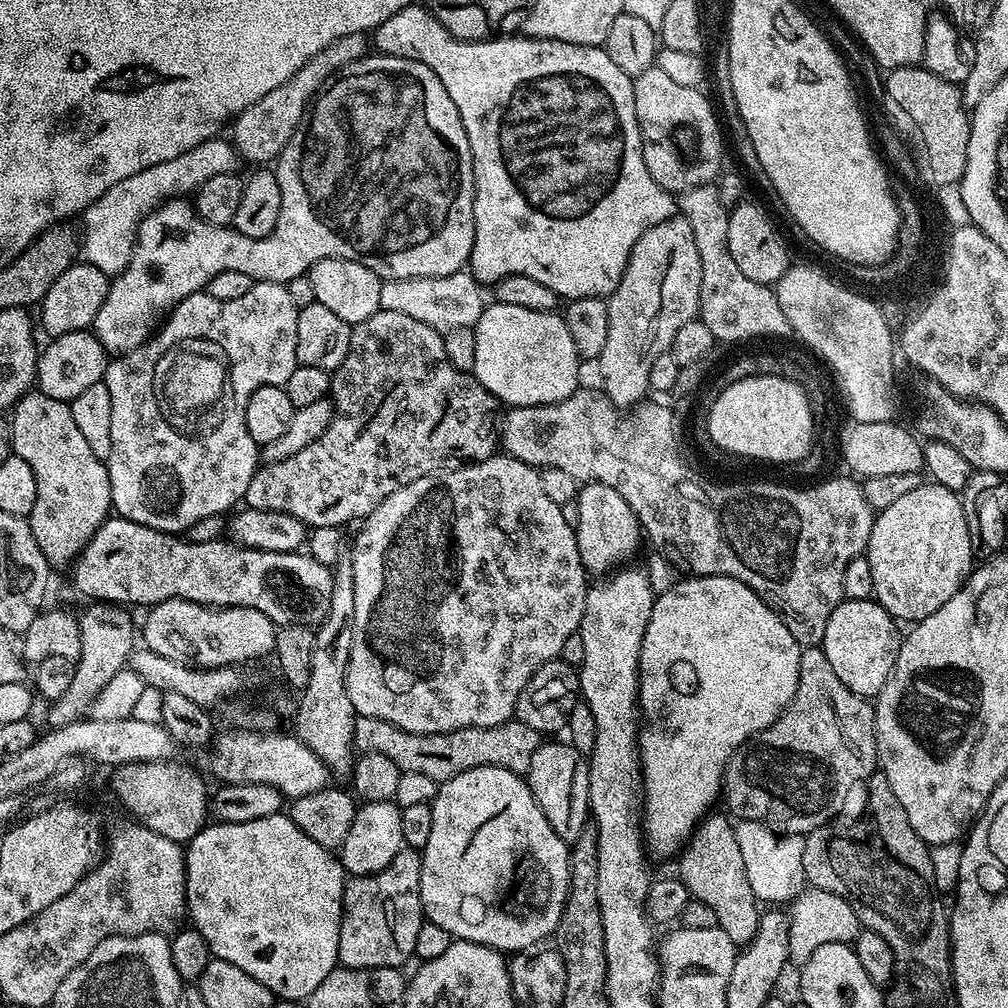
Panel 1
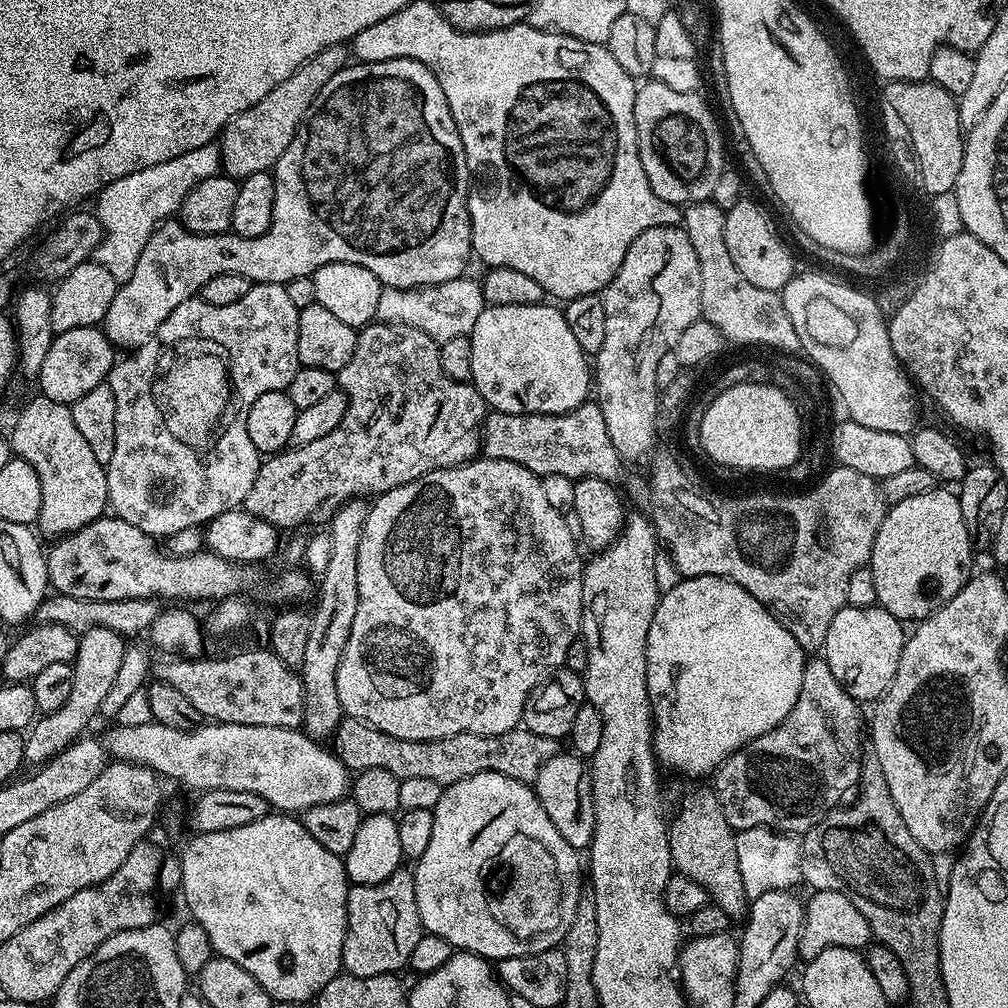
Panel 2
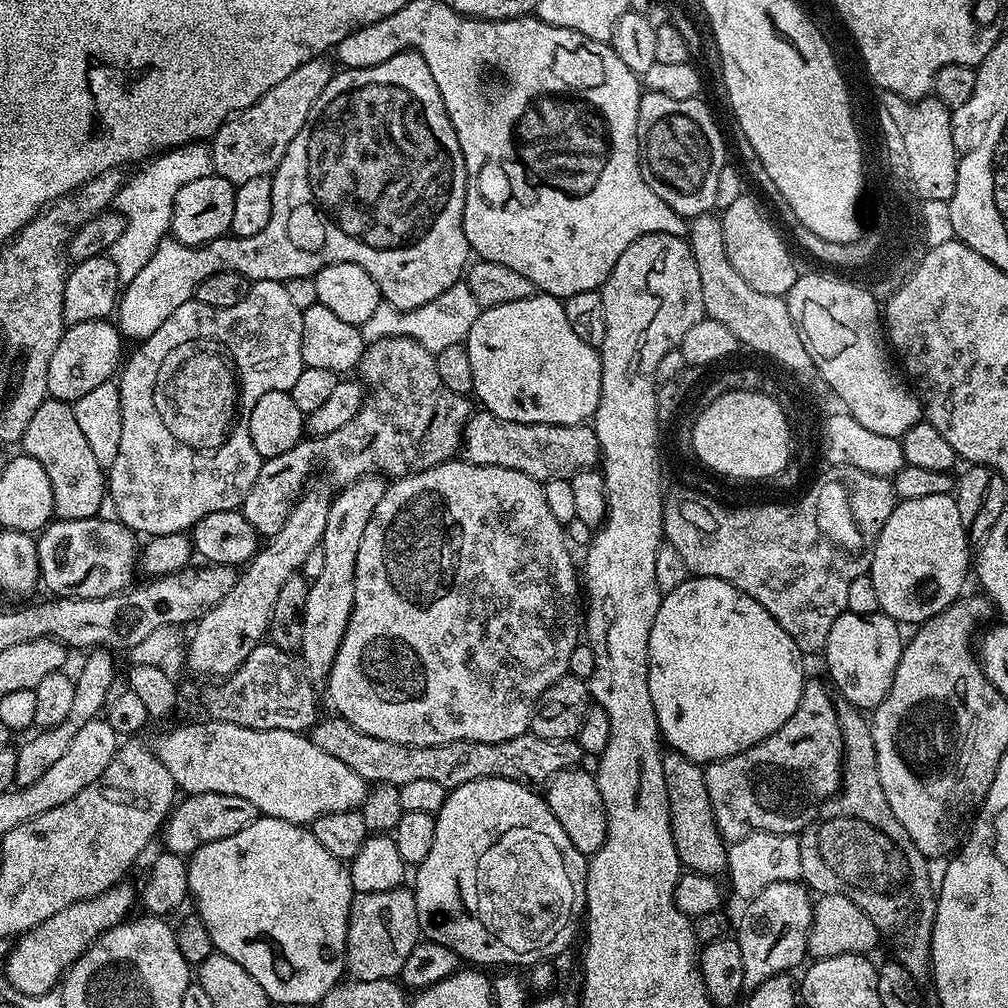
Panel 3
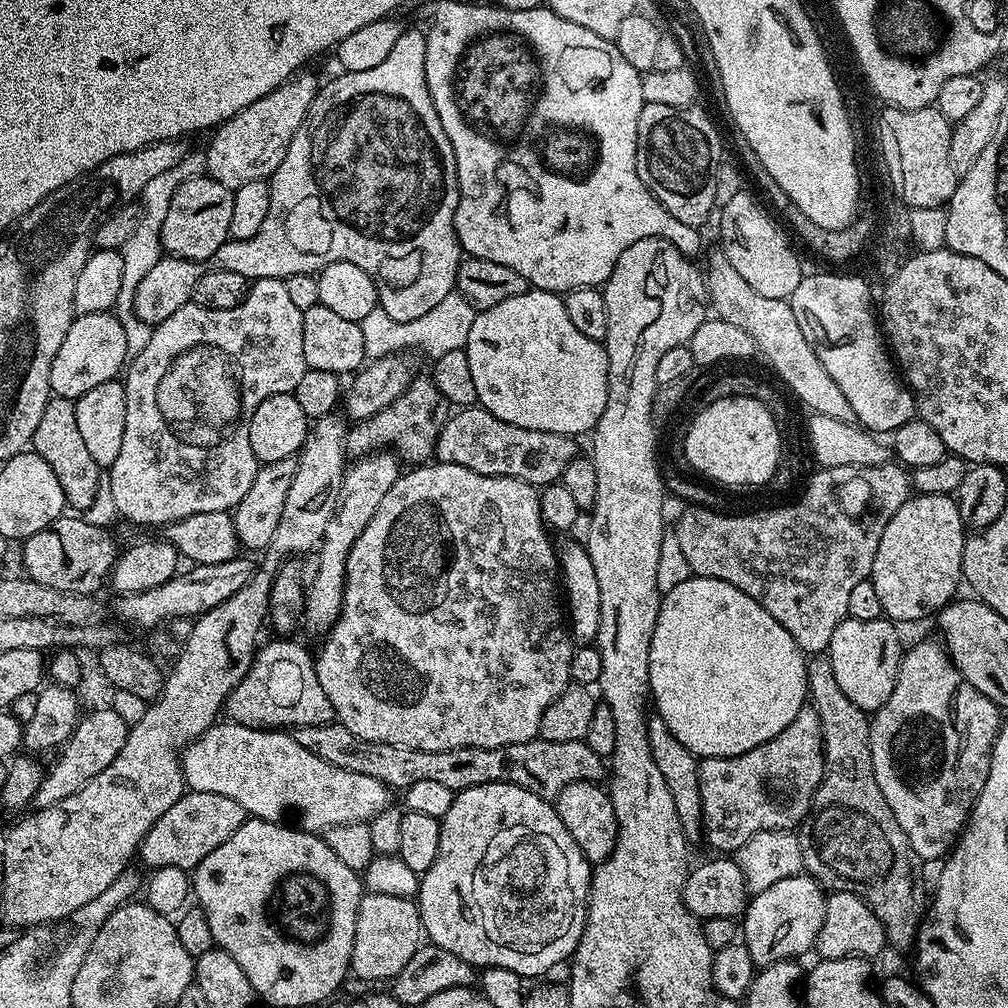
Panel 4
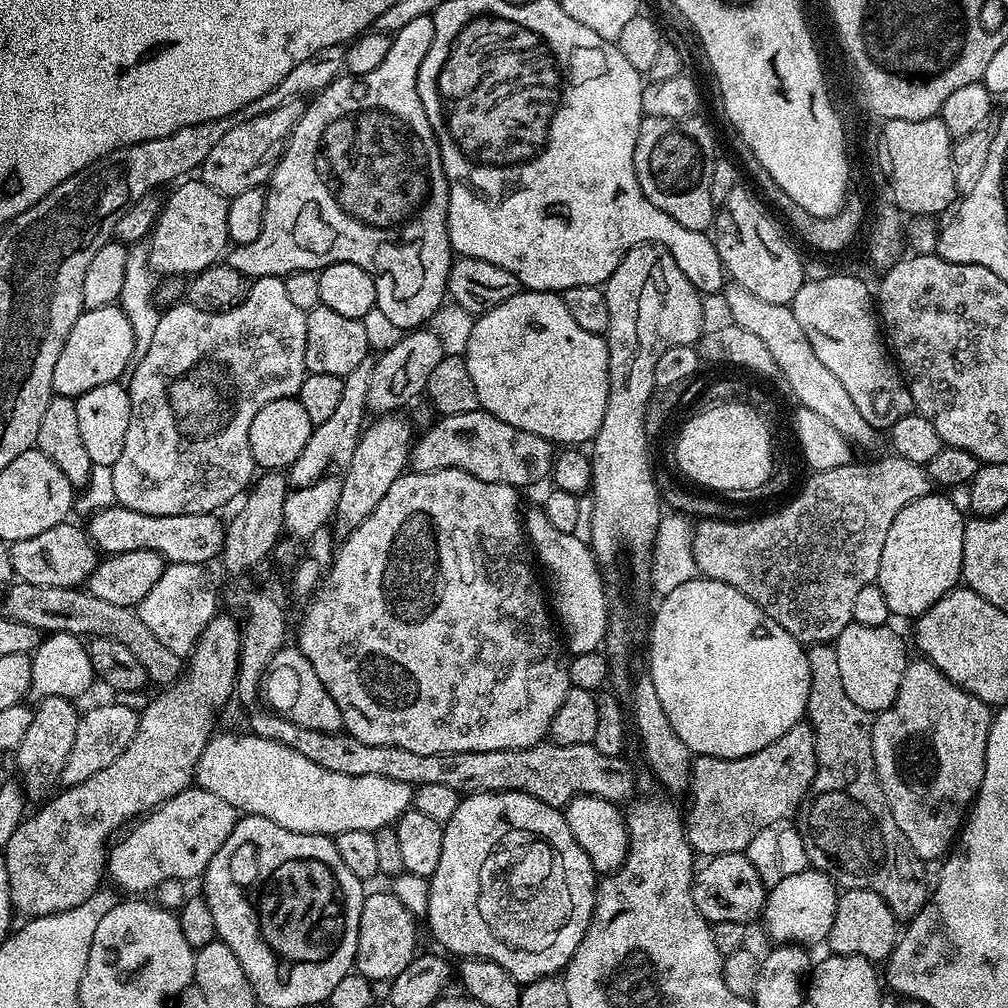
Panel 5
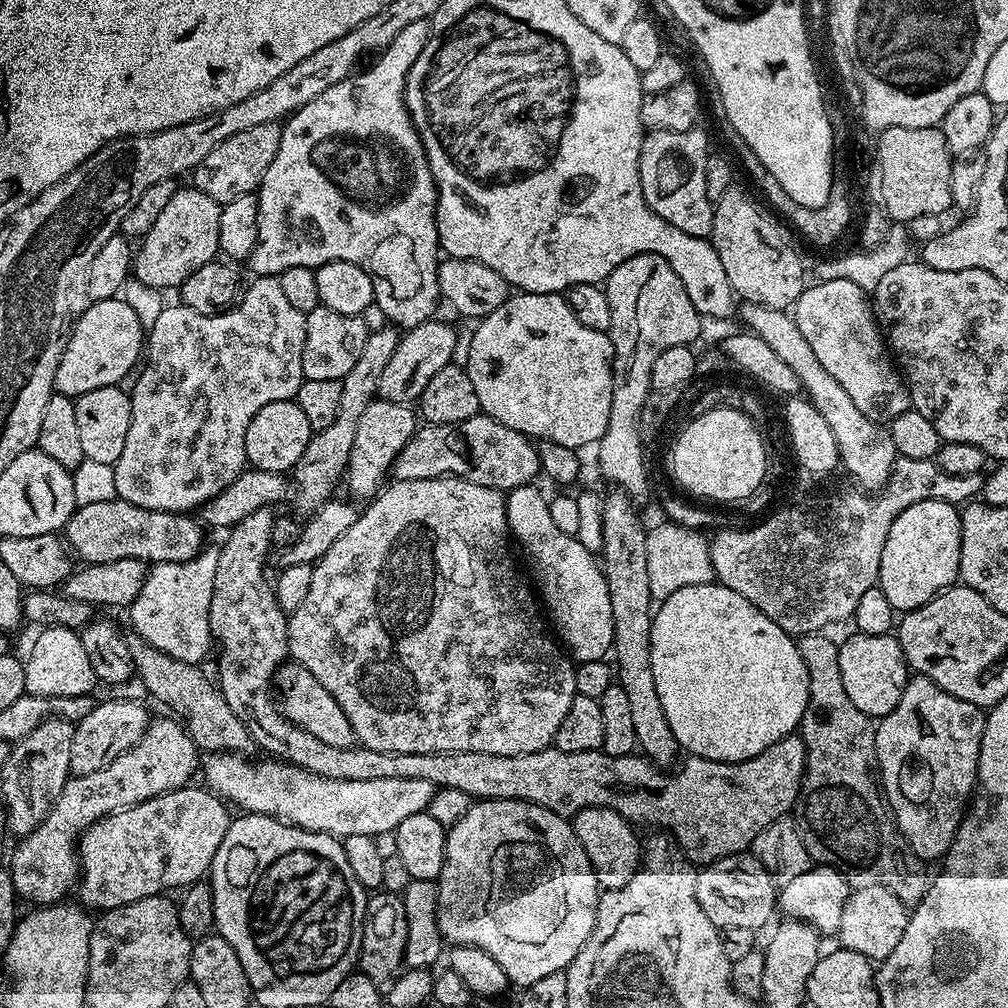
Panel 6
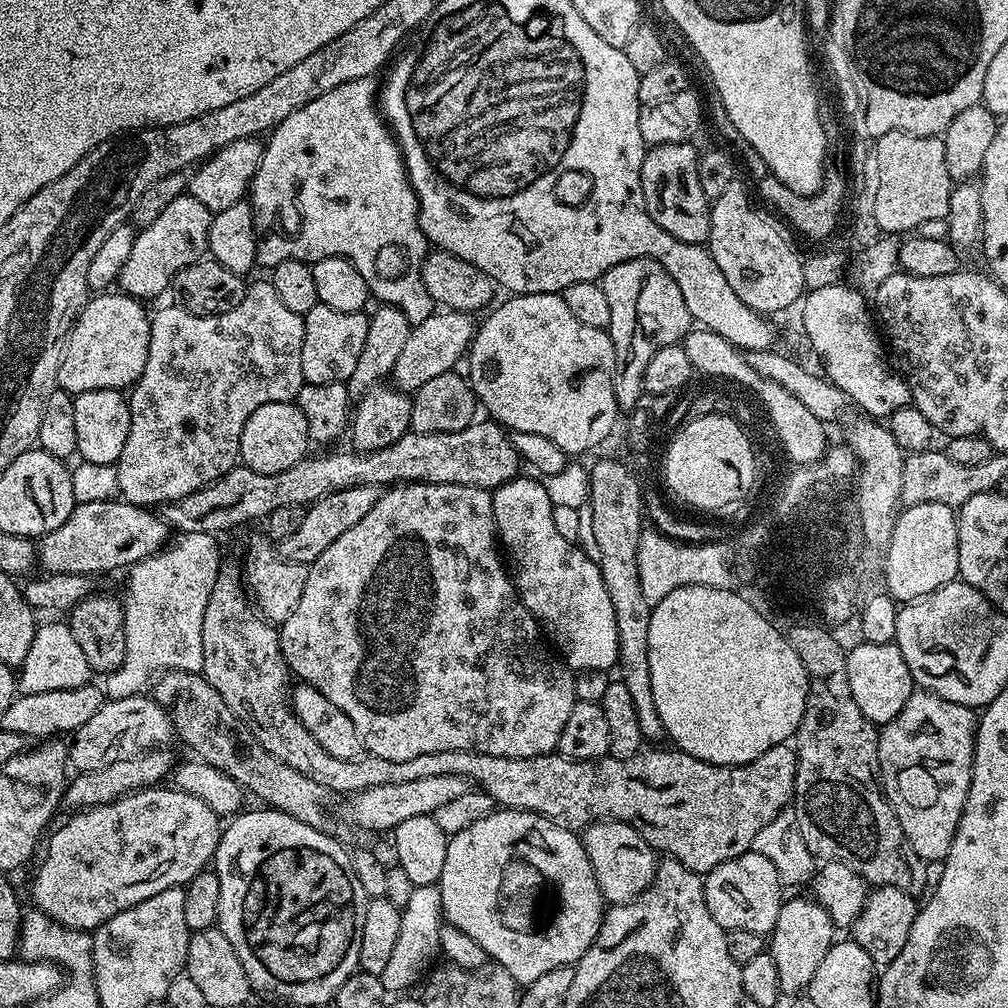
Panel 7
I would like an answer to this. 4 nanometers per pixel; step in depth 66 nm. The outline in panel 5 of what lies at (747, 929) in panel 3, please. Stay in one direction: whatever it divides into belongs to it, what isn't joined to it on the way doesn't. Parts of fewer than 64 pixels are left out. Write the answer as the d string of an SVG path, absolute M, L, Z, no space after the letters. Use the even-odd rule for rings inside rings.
M811 866L798 874L790 874L790 878L782 878L782 882L767 889L764 898L762 921L769 938L776 940L772 942L777 945L823 945L830 934L830 926L834 926L837 895L838 888L833 880L825 872L817 872Z

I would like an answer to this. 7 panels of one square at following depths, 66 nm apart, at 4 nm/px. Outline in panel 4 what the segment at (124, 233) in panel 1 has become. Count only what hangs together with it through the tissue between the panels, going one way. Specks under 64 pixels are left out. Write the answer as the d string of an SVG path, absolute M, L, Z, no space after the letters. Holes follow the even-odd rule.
M192 150L170 170L162 170L162 174L150 178L150 182L146 182L146 186L140 191L138 203L141 213L138 230L134 230L134 234L130 234L130 238L126 238L126 242L118 249L122 258L122 290L118 290L114 309L114 315L122 322L122 326L126 330L126 354L129 358L142 354L143 348L150 343L153 325L143 324L136 317L132 303L134 294L138 290L138 282L142 282L142 278L146 278L146 274L150 274L150 270L154 270L154 266L162 258L160 231L162 222L166 219L166 210L170 206L170 198L174 198L174 190L178 190L178 186L182 182L186 182L192 176L201 175L204 171L204 152Z

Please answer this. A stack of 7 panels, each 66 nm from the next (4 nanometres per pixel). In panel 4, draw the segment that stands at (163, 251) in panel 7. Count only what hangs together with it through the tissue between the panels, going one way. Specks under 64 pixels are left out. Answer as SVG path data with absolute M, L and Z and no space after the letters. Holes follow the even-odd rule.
M207 174L192 176L174 190L170 206L166 210L166 219L160 231L160 246L167 255L177 256L180 260L197 262L211 261L218 246L230 238L230 217L234 215L233 189L222 186Z

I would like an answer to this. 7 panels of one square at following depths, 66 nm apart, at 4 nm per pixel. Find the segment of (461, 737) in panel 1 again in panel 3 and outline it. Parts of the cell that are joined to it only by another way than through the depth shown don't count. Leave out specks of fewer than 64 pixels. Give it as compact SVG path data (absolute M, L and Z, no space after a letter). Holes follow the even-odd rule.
M333 715L332 720L321 719L312 725L310 739L325 754L338 758L350 766L373 785L401 785L423 778L438 782L449 790L474 782L478 778L506 778L519 784L544 786L562 770L577 767L585 759L584 751L576 740L551 740L525 734L510 738L506 742L446 742L438 746L406 746L398 742L386 742L370 734L362 734L341 716ZM324 720L324 721L323 721ZM536 783L536 784L535 784Z

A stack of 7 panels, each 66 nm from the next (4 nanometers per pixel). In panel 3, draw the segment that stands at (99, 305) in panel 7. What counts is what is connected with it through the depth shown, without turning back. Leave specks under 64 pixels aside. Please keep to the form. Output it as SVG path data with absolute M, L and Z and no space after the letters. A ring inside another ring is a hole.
M91 320L65 327L58 346L50 358L48 371L48 394L53 400L74 402L82 394L102 386L113 379L122 364L120 356L122 333L115 323L108 320Z

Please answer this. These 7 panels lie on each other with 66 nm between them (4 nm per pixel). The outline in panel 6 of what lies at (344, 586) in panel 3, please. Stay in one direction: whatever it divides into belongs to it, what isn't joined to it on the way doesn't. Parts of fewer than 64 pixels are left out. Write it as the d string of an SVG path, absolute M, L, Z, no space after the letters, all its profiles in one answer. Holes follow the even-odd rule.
M379 398L372 399L358 421L358 431L354 433L354 447L350 449L346 473L346 485L348 484L349 490L356 496L375 497L385 483L384 475L387 477L391 473L396 455L400 453L402 446L406 446L406 442L410 442L417 427L417 413L409 405L395 404Z

